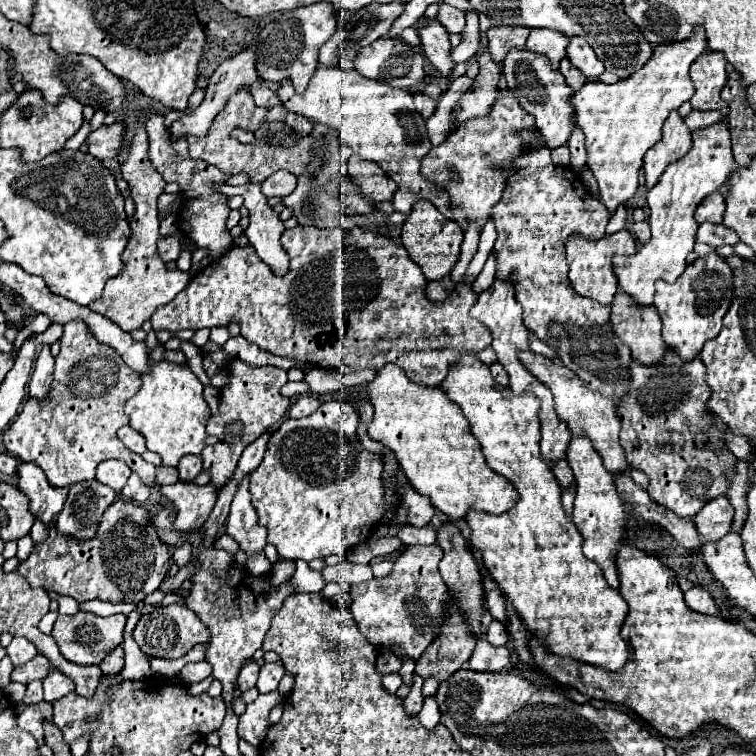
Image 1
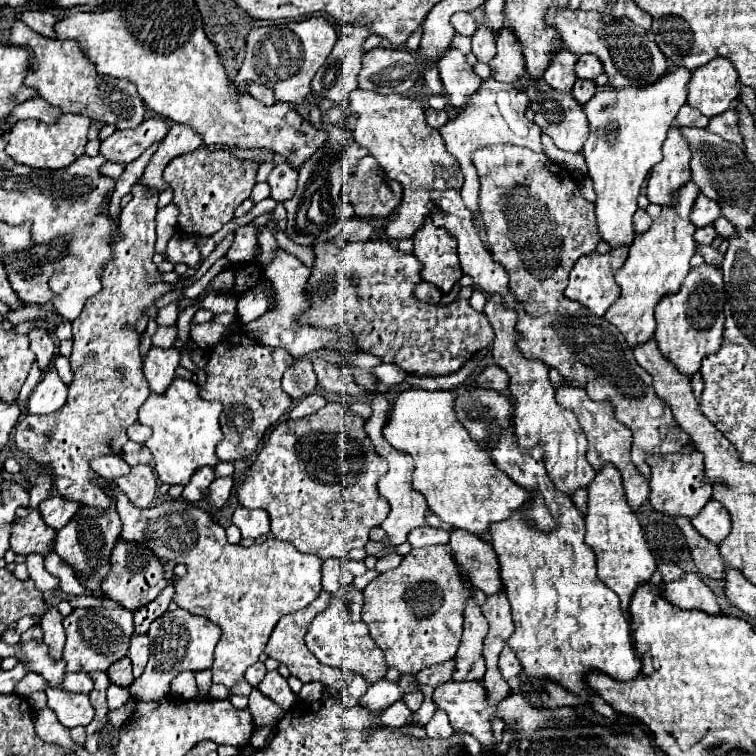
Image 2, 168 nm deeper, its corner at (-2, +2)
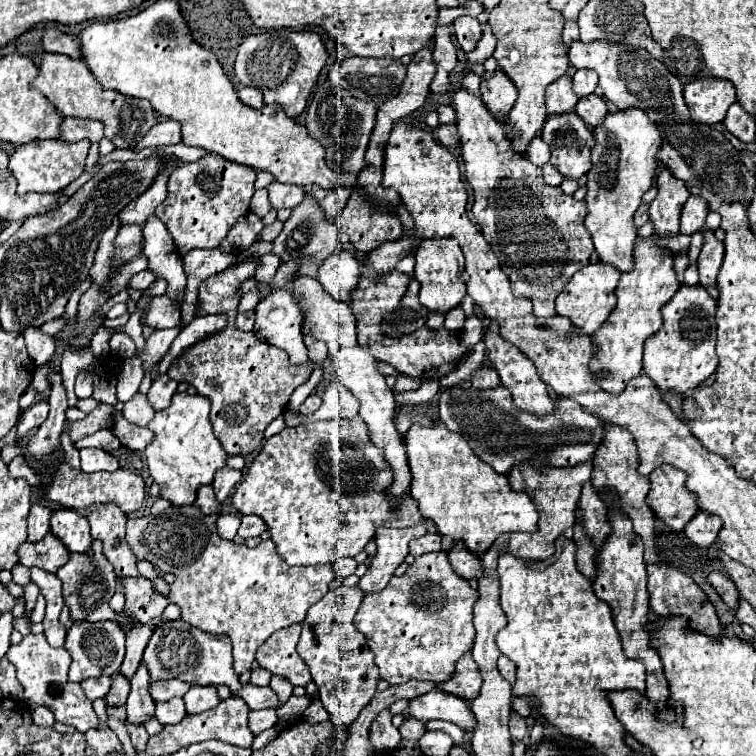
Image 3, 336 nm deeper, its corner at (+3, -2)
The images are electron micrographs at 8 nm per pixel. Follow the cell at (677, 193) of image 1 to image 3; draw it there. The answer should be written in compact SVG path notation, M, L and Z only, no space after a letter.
M659 235L637 237L635 243L635 267L621 275L619 285L615 289L617 305L607 317L607 321L593 333L597 353L591 359L591 373L603 373L599 385L609 393L619 393L625 385L641 373L643 367L643 343L647 337L655 335L661 329L661 307L675 295L679 289L677 271L675 271L675 255L669 249L657 245Z

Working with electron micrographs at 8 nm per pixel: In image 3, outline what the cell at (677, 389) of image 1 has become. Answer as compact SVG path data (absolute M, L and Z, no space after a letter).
M667 465L665 469L659 467L657 471L653 471L649 475L649 481L651 491L645 503L665 525L669 525L675 531L681 531L699 511L697 495L691 493L685 485L687 473Z

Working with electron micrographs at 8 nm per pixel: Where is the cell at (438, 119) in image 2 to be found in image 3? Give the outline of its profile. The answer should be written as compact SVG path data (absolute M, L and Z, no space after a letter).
M453 123L439 125L439 127L435 129L435 135L437 135L439 143L443 143L443 145L447 145L447 147L457 147L457 145L459 145L459 135L457 135Z

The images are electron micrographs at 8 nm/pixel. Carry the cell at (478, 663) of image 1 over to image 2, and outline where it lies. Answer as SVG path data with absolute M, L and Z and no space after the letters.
M504 647L502 649L498 665L500 665L500 673L502 673L504 679L512 679L512 677L516 677L522 671L520 661L516 659L516 655L514 655L514 651L510 647Z

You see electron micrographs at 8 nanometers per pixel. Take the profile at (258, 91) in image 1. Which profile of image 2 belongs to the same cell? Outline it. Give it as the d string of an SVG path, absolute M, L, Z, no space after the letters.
M250 83L250 85L246 87L246 91L248 91L248 93L250 93L254 99L262 101L264 105L274 105L274 103L276 103L272 89L268 89L268 87L264 87L264 85L258 85L258 83Z

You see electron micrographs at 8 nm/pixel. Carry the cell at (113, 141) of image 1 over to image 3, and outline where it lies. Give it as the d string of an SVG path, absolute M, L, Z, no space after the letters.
M163 119L159 123L155 123L149 133L137 143L137 151L145 149L145 147L161 147L161 145L171 145L171 143L179 143L181 141L181 131L179 131L179 123L175 123L173 119Z

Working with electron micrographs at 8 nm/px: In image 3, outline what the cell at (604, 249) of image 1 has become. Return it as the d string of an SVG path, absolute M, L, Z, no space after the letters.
M591 263L583 269L579 269L571 281L567 283L567 287L557 295L555 307L559 315L569 317L585 335L593 335L599 325L607 319L607 315L613 311L617 299L615 299L615 287L617 281L621 277L621 271L607 265L607 263Z

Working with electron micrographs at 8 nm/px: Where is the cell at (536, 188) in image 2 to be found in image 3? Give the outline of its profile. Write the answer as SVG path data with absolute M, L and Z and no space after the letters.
M463 85L451 91L451 107L455 109L457 117L457 131L461 135L461 153L465 163L465 177L473 187L473 217L475 223L481 227L483 237L491 245L491 251L501 259L501 269L511 281L511 289L517 297L527 297L533 303L533 313L537 317L553 317L555 311L555 297L563 291L575 271L589 263L593 253L593 241L587 229L583 227L583 219L587 213L585 201L575 201L573 197L565 195L561 187L551 187L543 181L541 167L527 161L523 153L513 151L511 141L505 137L503 129L491 117L491 111L481 101L481 97L467 91Z

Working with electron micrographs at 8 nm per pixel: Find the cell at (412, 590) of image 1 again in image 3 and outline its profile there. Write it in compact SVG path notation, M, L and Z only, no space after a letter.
M433 551L417 557L405 575L393 579L399 579L399 587L387 585L379 593L367 593L355 615L355 627L367 637L367 645L373 651L381 671L381 679L389 681L391 685L401 685L411 679L433 683L447 681L451 671L455 671L455 661L473 645L473 605L479 597L477 591L469 585L469 581L455 575L445 551Z

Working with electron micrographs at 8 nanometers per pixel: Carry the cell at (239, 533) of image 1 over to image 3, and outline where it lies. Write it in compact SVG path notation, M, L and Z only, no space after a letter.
M245 515L245 517L241 517L241 527L239 527L237 535L243 537L243 539L249 539L249 537L261 535L265 529L267 527L265 527L265 521L261 517L257 517L257 515Z

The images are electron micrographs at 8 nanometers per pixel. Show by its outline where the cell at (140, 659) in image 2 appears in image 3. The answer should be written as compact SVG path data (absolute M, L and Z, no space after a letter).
M139 663L139 669L131 677L131 693L127 699L127 721L135 725L143 725L155 713L155 703L147 693L147 669Z

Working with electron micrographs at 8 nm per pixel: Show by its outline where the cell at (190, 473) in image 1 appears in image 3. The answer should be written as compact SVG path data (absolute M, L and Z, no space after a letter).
M201 485L201 487L197 489L197 497L195 497L193 505L195 505L195 507L199 507L205 515L215 513L215 511L217 511L217 507L219 507L219 501L215 499L213 487L211 487L211 485Z

